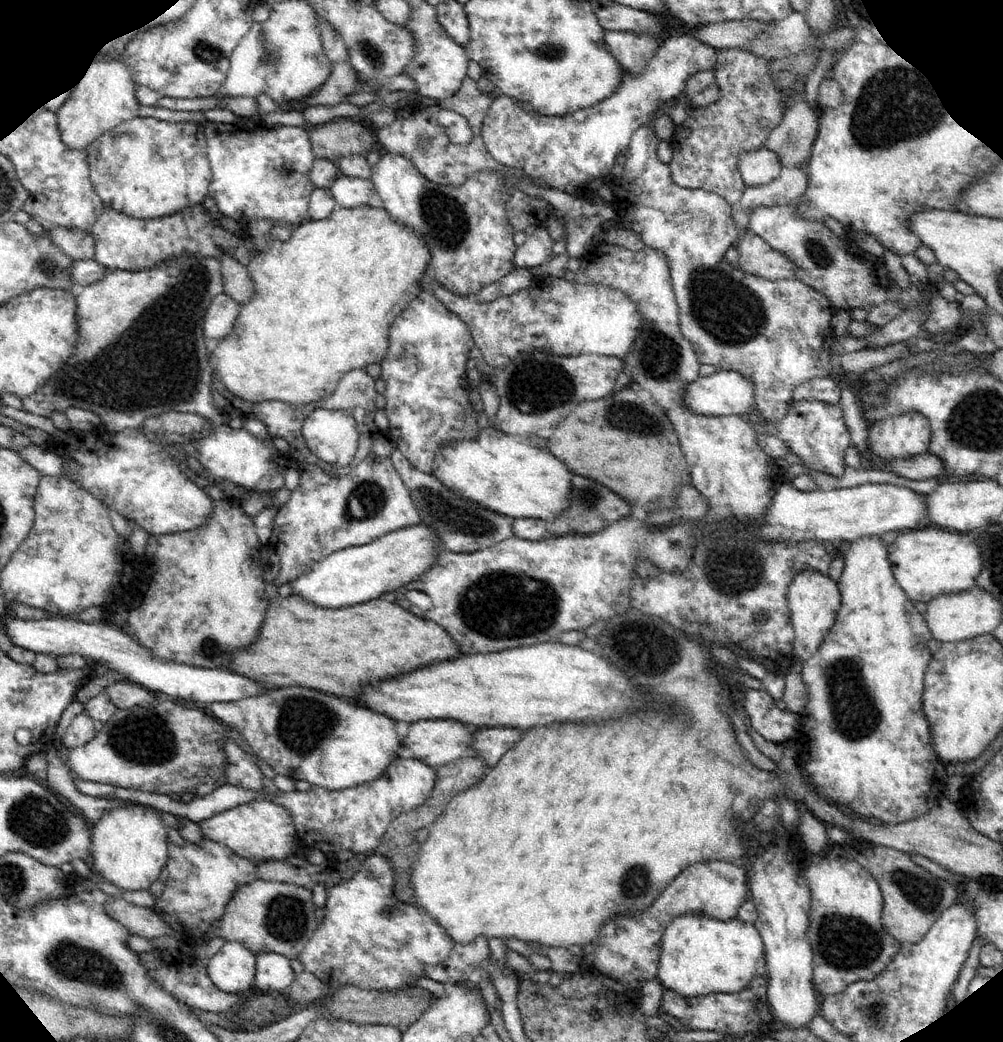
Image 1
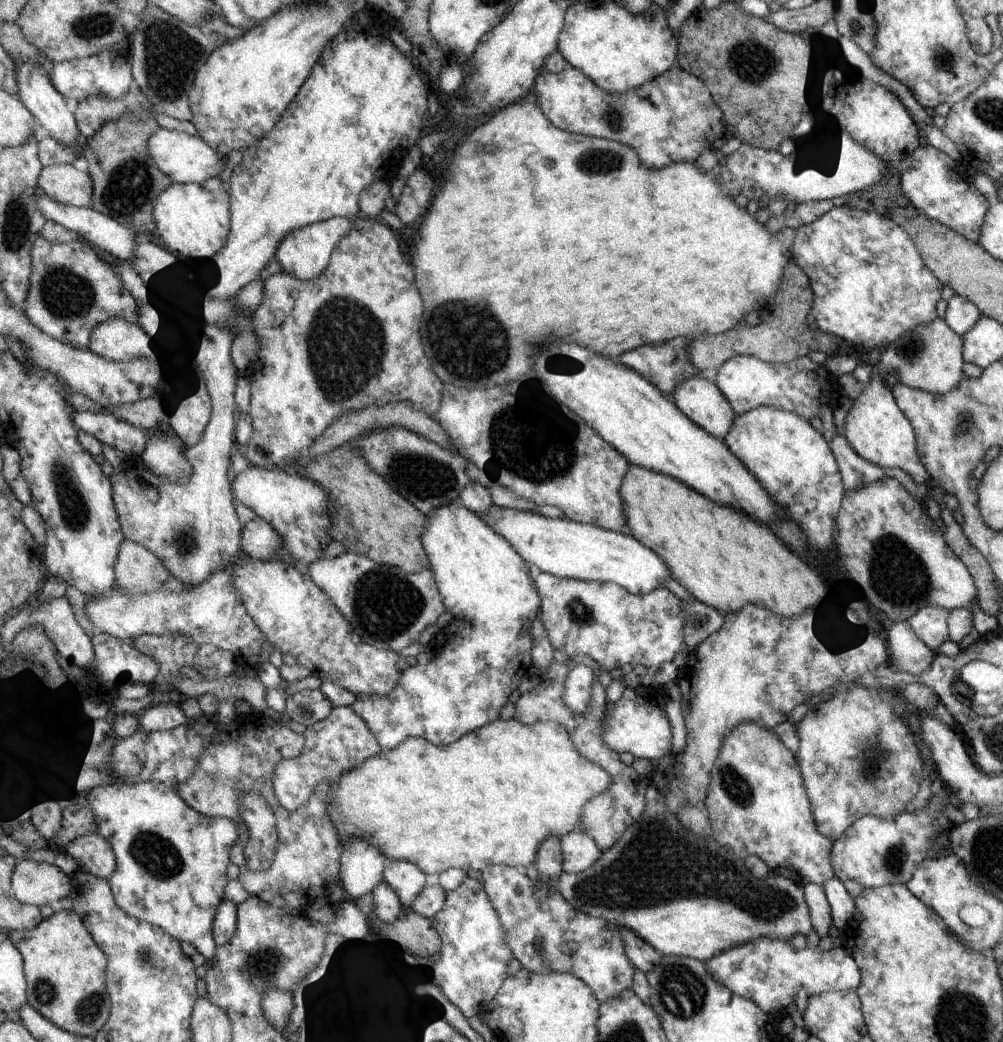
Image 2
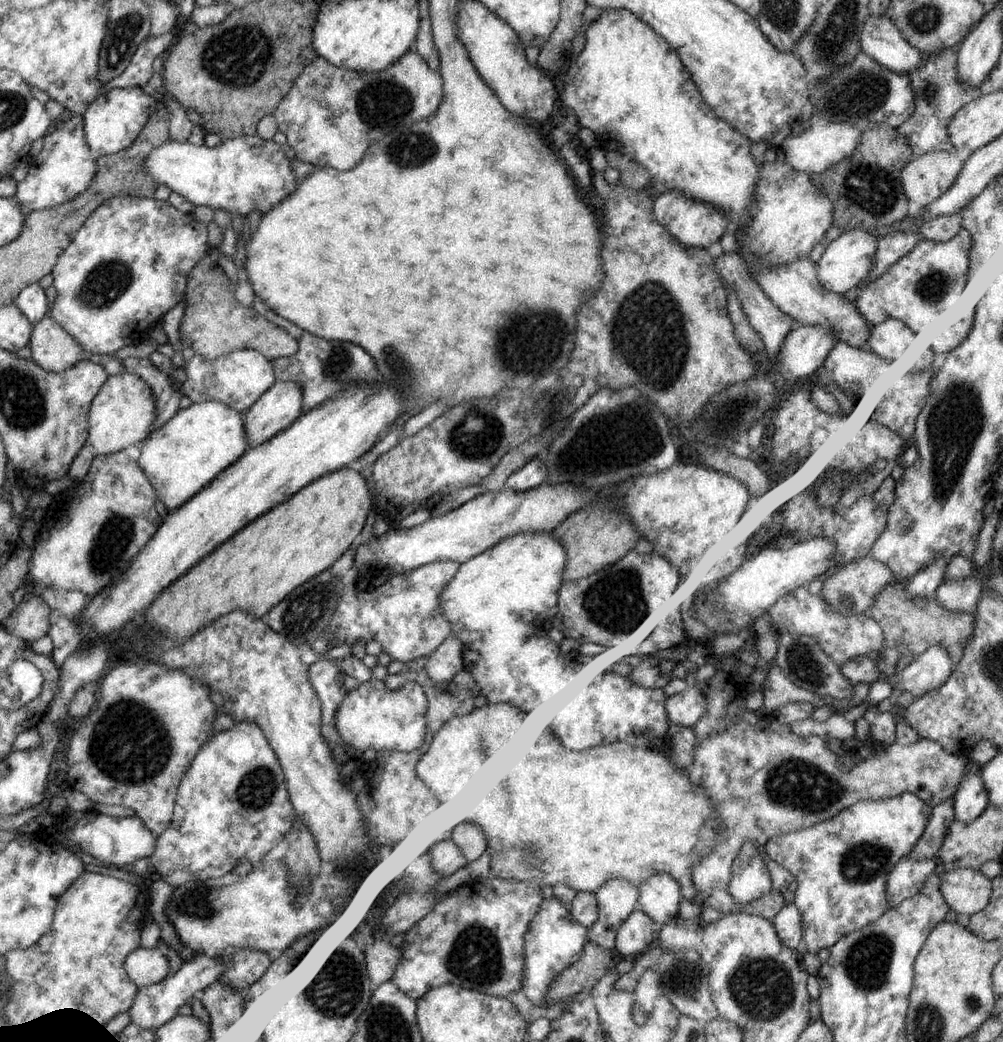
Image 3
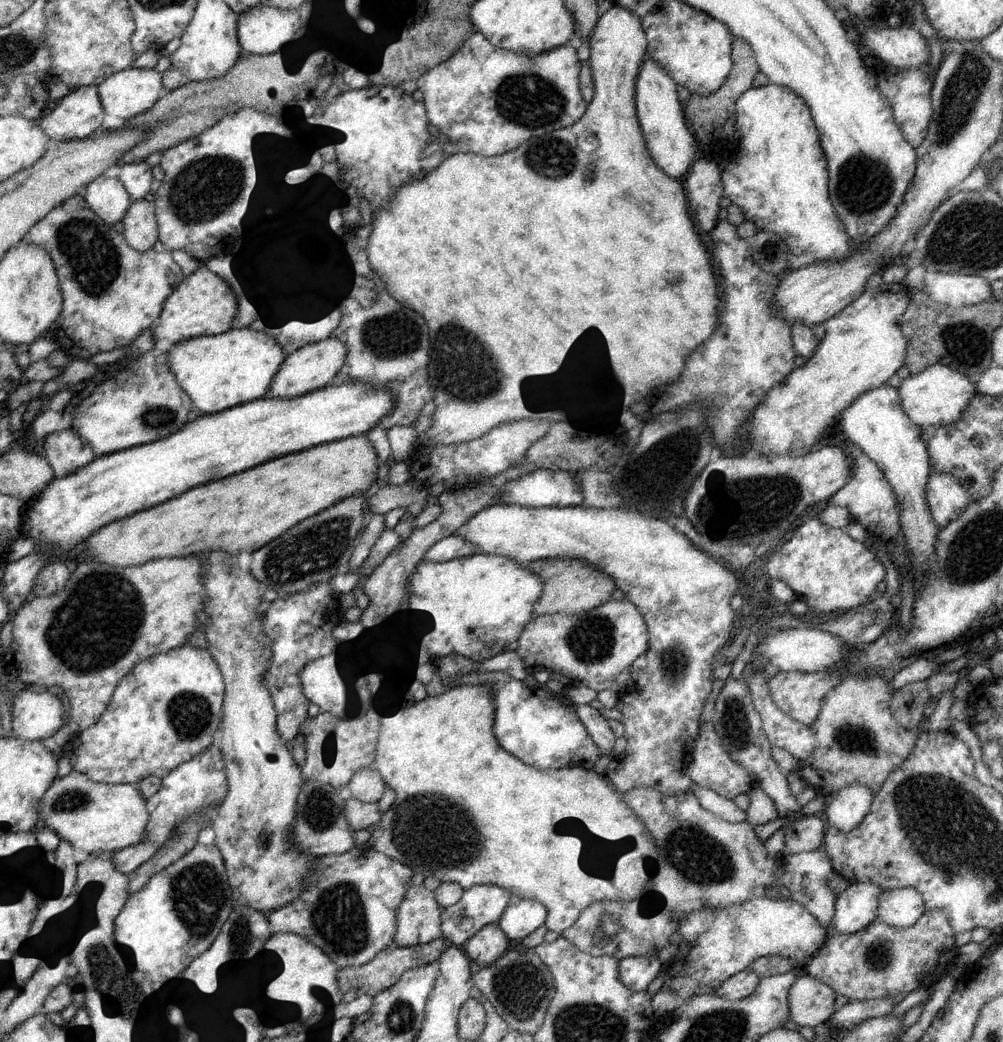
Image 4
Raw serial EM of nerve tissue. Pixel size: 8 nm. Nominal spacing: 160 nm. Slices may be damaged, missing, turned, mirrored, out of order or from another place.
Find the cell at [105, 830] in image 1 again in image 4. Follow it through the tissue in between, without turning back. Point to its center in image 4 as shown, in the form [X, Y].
[25, 297]

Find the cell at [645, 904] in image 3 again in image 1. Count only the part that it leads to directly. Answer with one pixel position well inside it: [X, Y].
[471, 235]

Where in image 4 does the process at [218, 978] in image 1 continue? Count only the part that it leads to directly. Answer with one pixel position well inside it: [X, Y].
[107, 197]

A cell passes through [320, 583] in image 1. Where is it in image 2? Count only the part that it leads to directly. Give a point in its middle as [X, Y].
[562, 547]

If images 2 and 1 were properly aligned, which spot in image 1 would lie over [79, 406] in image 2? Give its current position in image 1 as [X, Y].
[900, 344]

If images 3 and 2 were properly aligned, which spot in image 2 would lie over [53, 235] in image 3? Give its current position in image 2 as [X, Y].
[939, 244]

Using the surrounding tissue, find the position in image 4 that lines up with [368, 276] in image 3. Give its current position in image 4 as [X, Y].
[459, 257]

